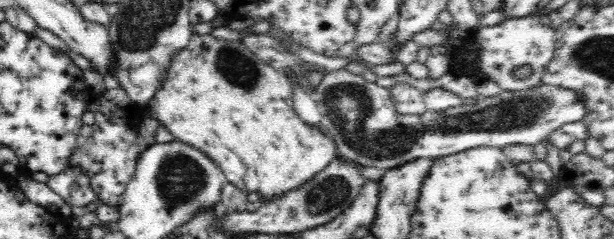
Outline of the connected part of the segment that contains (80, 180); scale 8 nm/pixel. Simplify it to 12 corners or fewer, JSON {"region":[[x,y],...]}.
{"region":[[79,166],[50,176],[46,185],[75,209],[97,197]]}

